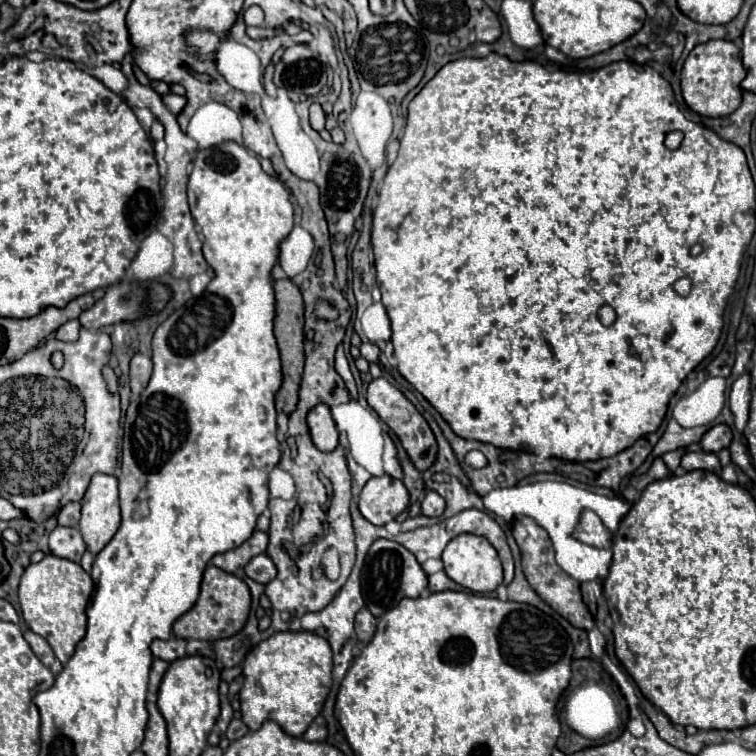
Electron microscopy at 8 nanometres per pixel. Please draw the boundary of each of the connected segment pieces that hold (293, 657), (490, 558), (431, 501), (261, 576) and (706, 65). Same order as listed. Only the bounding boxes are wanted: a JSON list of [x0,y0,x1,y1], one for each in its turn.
[[239,632,331,736],[443,534,503,594],[421,490,445,516],[245,554,277,584],[681,40,745,116]]

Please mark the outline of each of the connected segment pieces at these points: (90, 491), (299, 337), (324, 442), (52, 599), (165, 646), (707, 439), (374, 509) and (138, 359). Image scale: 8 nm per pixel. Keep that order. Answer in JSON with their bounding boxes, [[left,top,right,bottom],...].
[[81,474,121,554],[275,280,305,416],[309,404,339,452],[19,554,91,664],[151,638,185,662],[701,424,731,452],[359,476,409,526],[131,354,153,394]]

